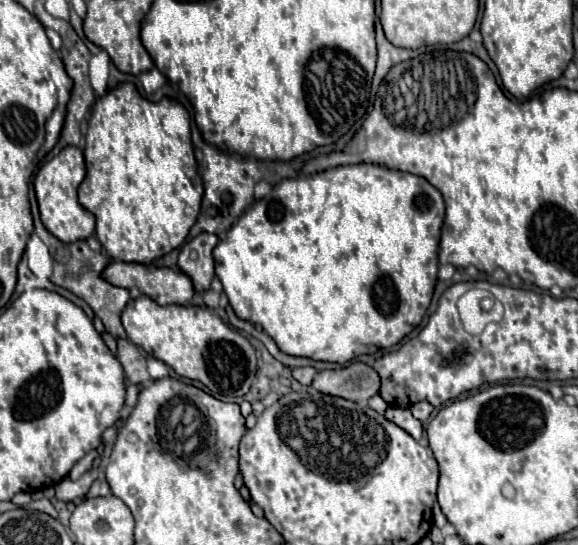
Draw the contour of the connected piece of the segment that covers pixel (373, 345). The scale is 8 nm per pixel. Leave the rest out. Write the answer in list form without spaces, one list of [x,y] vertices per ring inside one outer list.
[[[366,162],[336,166],[302,178],[286,178],[280,184],[276,184],[270,194],[256,200],[252,208],[248,208],[248,212],[244,212],[244,216],[240,216],[240,220],[228,230],[226,238],[220,240],[218,246],[214,248],[216,276],[220,278],[236,316],[252,324],[260,324],[264,332],[268,332],[276,340],[282,352],[292,356],[306,356],[314,360],[344,364],[356,356],[374,354],[382,348],[390,348],[398,344],[422,322],[426,308],[430,306],[430,288],[434,292],[434,284],[436,284],[438,266],[430,266],[430,264],[438,254],[442,222],[444,222],[442,194],[426,178],[410,172],[390,170],[380,164],[366,164]]]

